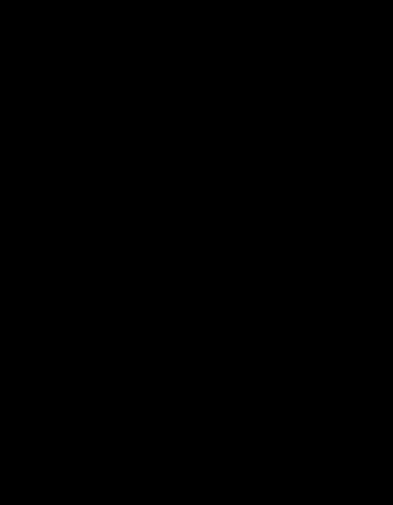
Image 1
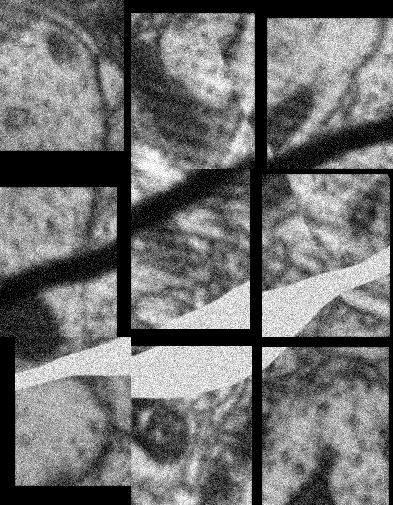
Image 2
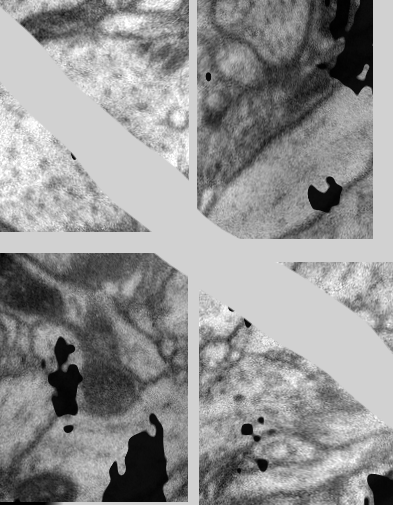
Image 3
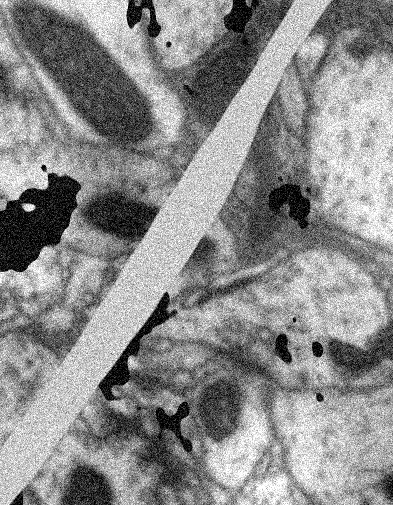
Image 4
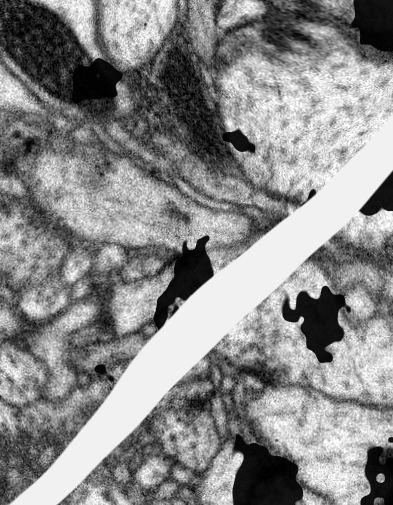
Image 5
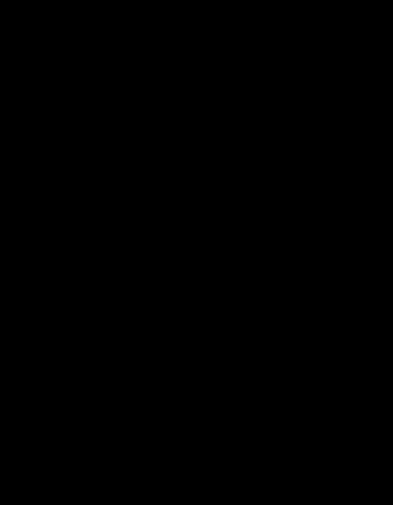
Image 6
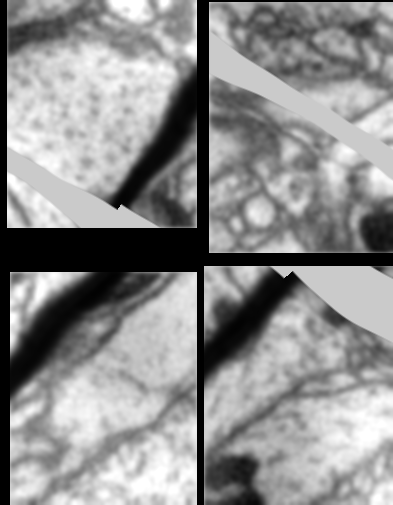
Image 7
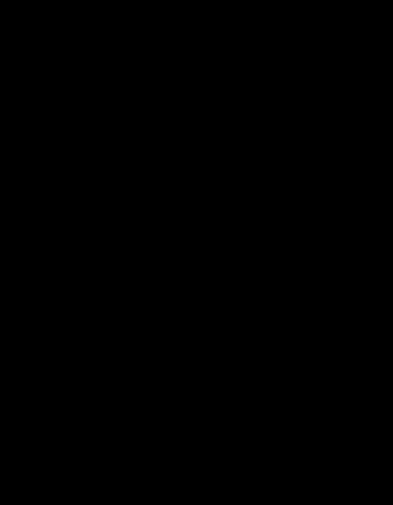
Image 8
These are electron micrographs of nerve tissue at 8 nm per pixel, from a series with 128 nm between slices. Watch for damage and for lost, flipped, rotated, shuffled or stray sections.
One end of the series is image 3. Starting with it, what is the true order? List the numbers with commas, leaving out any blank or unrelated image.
3, 7, 5, 4, 2

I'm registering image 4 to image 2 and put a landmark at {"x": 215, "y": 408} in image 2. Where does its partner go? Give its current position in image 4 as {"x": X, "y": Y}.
{"x": 175, "y": 382}

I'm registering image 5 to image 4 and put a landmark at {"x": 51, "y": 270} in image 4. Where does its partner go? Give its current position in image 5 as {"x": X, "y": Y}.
{"x": 63, "y": 269}

